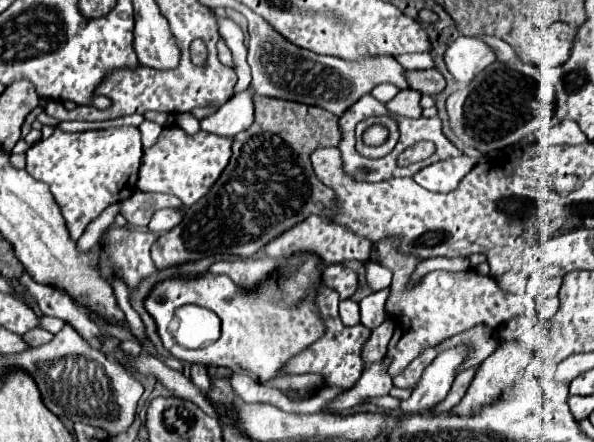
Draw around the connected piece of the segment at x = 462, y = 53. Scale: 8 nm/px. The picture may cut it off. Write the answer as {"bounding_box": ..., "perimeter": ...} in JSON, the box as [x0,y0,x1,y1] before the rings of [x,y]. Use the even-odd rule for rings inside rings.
{"bounding_box":[445,36,493,86],"perimeter":[[[459,36],[445,50],[445,66],[461,86],[469,84],[477,72],[493,62],[493,50],[479,38]]]}

